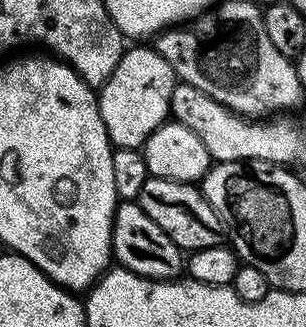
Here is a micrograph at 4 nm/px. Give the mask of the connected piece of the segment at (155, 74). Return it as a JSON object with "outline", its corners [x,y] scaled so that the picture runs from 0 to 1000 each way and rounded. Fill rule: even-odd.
{"outline":[[[448,135],[412,150],[408,168],[376,196],[376,220],[327,266],[317,327],[330,333],[350,416],[373,450],[399,459],[444,459],[471,450],[474,431],[556,358],[559,281],[572,229],[559,196],[510,147]]]}

